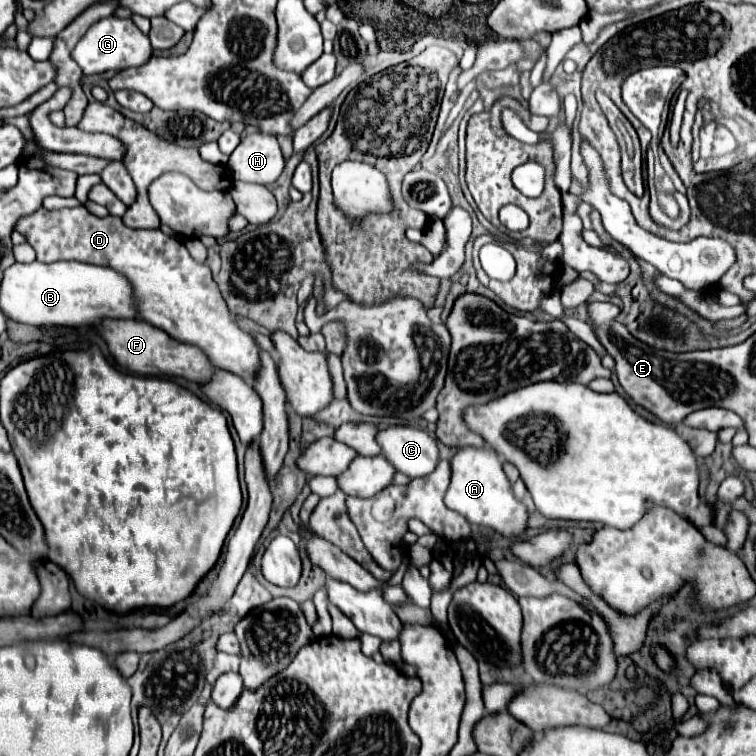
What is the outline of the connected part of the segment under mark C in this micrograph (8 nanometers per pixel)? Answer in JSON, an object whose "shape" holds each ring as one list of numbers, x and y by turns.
{"shape":[[390,426,386,430,378,430,376,442,380,444,384,458,408,478,430,474,440,458,436,440,420,428]]}

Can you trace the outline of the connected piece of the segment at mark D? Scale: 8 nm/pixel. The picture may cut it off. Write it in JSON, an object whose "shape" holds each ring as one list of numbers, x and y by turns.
{"shape":[[84,206,54,212,38,208,32,216,18,220,14,230,26,236,28,244,36,250,36,260,40,262,76,260,94,266,108,266,120,272,136,290,136,300,140,300,140,318,144,322,150,322,184,344,200,348,214,366,230,370,244,380,254,380,258,370,258,346,254,338,228,314,210,268,196,262,182,242,166,236,162,230,128,228,118,216,98,218]]}

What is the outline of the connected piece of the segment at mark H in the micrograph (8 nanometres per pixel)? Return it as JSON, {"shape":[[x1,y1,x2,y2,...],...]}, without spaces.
{"shape":[[250,134,230,154,228,168,236,180,270,186,284,170,284,156,274,136]]}

